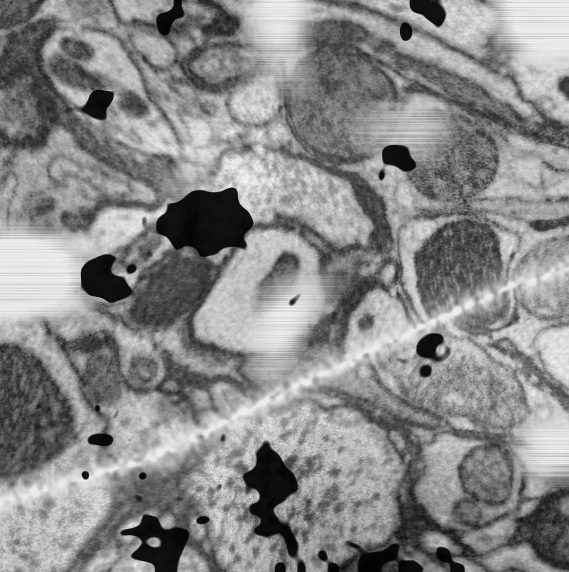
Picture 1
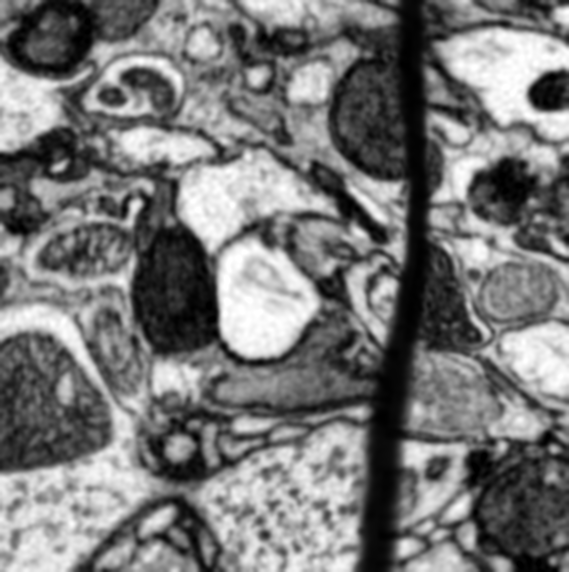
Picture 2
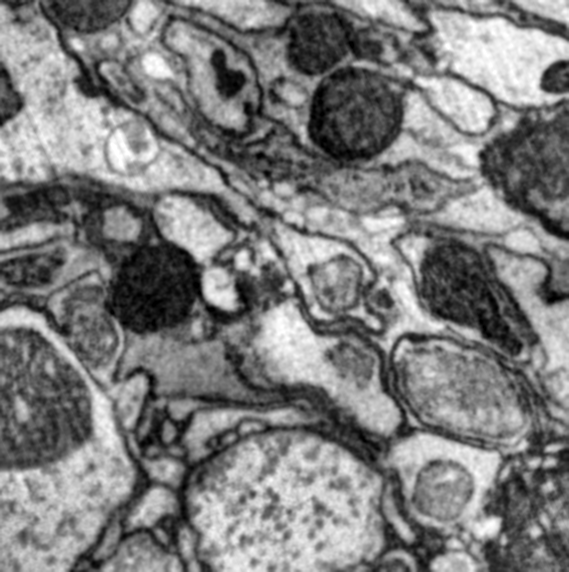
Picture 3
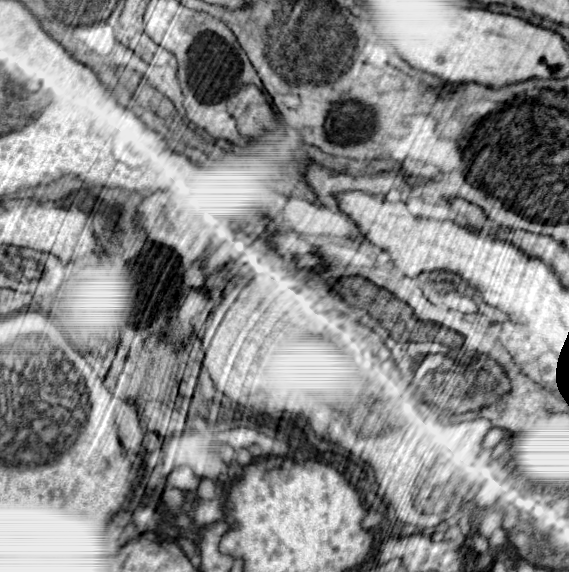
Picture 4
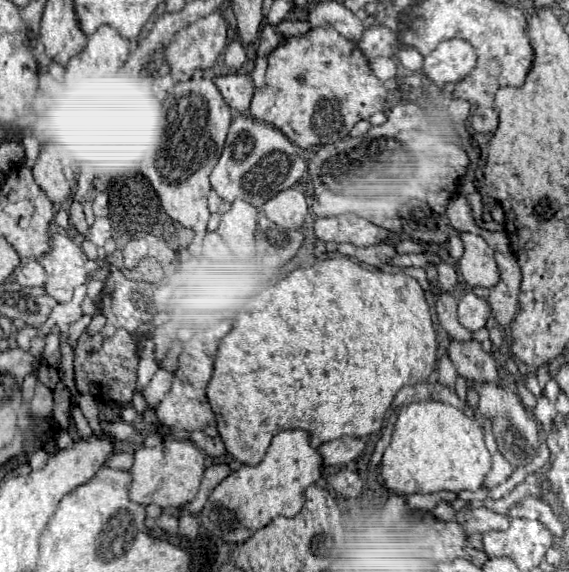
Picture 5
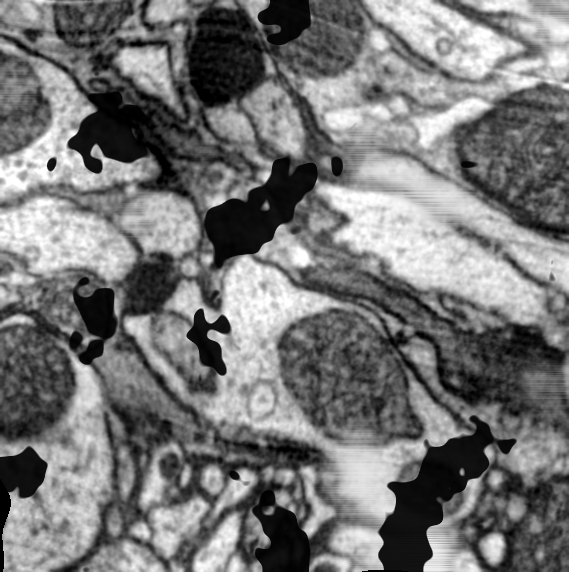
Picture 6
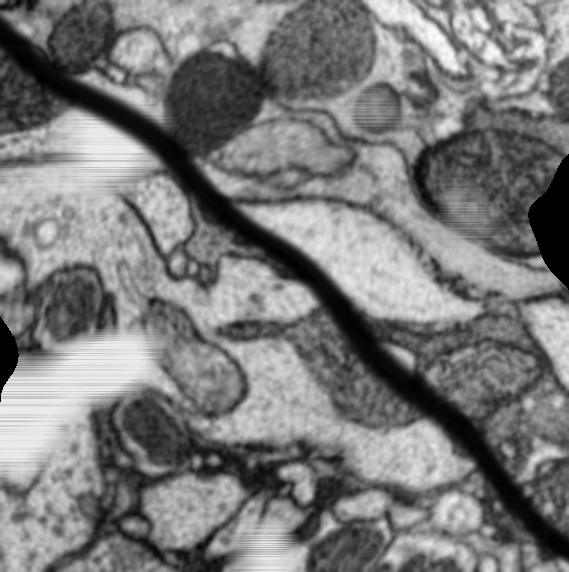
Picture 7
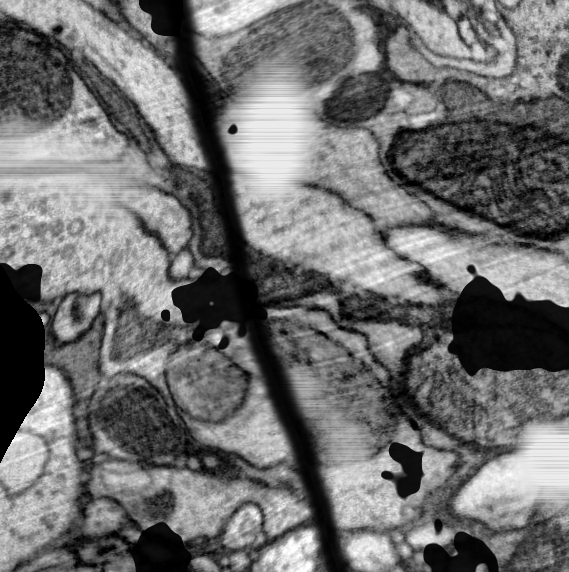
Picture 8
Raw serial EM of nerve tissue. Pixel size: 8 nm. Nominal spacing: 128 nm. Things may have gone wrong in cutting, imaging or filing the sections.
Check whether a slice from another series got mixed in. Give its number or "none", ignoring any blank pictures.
5

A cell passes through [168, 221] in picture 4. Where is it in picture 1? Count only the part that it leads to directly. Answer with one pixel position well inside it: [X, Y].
[246, 193]

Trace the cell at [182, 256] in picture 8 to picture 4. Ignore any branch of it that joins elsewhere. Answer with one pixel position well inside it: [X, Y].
[193, 275]

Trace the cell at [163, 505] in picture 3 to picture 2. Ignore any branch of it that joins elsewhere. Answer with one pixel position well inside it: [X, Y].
[154, 525]

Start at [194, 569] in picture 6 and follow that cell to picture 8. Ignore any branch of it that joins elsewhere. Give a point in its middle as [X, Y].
[246, 525]

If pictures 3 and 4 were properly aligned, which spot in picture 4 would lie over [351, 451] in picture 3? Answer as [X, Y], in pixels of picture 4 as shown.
[357, 463]

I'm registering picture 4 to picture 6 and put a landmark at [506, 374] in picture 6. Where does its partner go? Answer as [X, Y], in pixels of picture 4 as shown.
[507, 358]

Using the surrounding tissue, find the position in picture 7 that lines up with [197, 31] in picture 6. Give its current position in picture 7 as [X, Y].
[176, 82]

